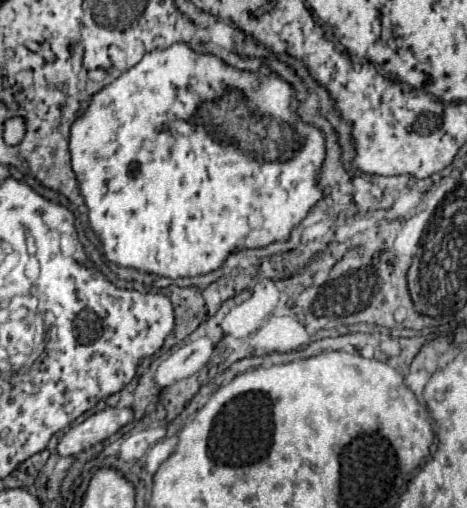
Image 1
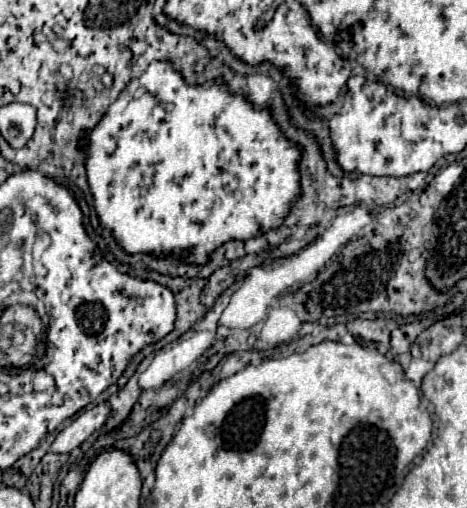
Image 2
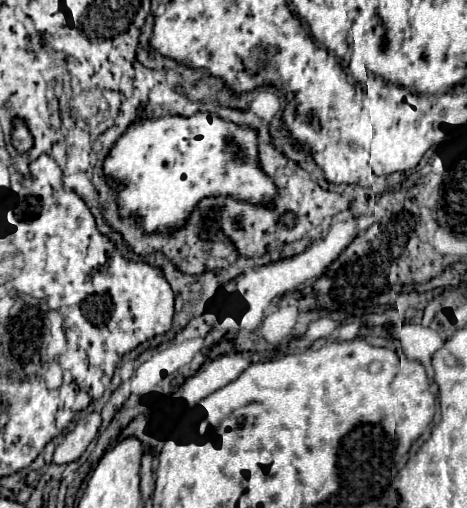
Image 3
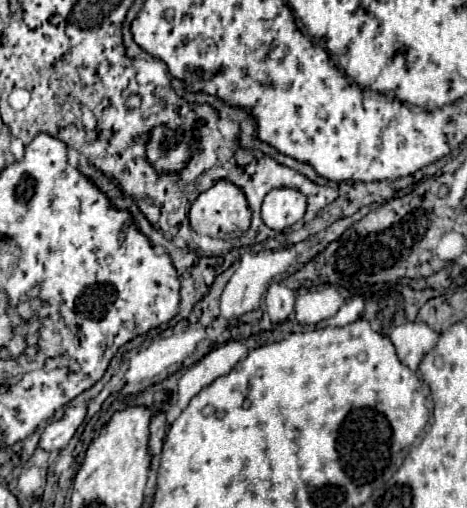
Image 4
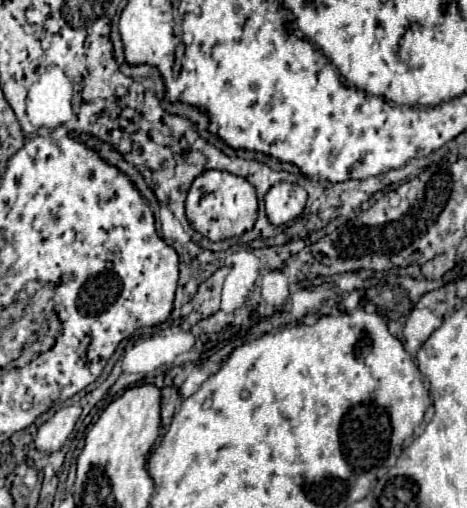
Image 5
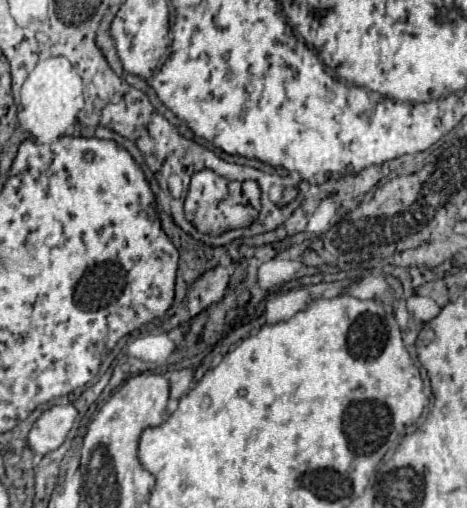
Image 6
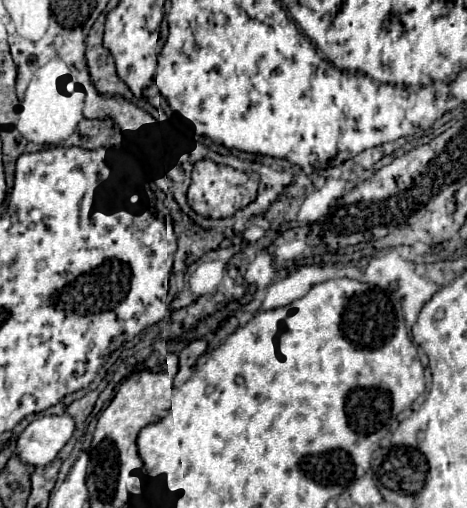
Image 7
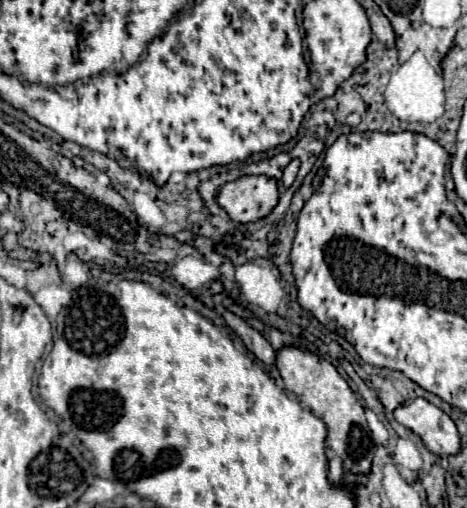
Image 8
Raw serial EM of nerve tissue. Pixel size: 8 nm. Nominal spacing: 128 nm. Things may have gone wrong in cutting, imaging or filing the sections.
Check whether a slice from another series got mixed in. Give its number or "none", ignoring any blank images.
none

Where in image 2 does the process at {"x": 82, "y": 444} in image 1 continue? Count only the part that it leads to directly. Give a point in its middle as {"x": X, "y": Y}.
{"x": 84, "y": 427}

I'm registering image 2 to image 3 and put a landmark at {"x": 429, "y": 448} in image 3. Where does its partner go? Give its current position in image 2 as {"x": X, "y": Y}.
{"x": 426, "y": 455}

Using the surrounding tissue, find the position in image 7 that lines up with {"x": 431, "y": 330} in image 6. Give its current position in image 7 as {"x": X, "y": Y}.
{"x": 431, "y": 320}

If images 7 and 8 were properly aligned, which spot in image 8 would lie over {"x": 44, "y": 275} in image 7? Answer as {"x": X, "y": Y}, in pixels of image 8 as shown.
{"x": 412, "y": 255}

